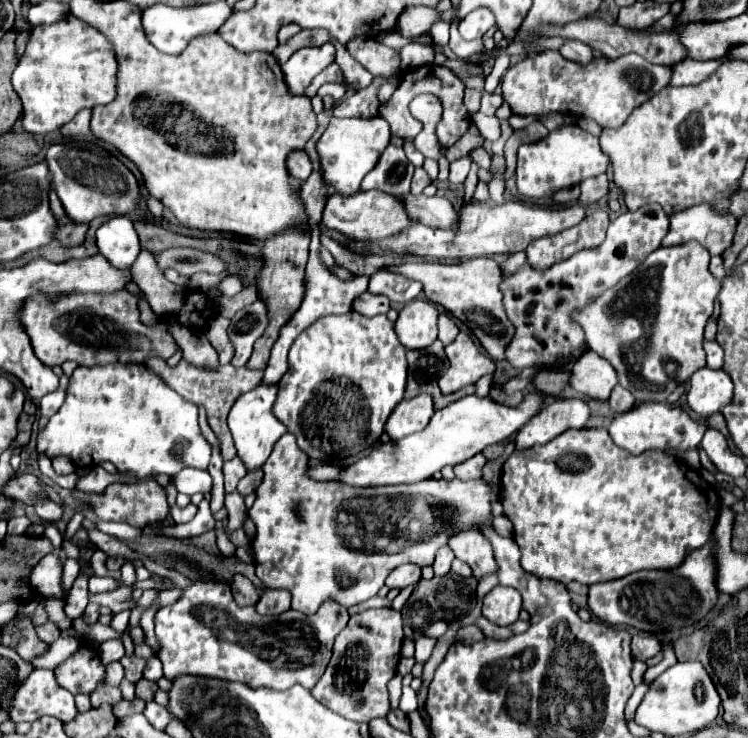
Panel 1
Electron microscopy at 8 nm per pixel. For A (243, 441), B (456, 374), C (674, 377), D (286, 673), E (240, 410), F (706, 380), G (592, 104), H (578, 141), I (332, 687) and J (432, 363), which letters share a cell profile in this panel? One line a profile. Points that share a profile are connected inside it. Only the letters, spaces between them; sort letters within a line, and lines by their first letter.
A E
B
C
D
F
G
H
I
J

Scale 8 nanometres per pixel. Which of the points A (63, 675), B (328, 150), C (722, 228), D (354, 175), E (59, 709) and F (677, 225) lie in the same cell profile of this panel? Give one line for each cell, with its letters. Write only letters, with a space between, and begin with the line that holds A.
A
B D
C F
E

